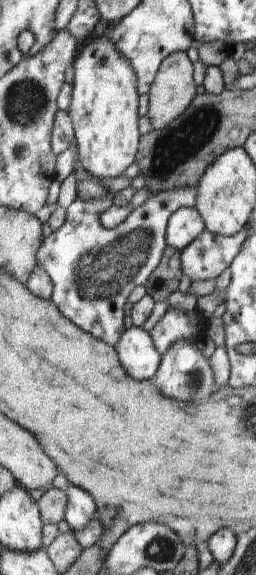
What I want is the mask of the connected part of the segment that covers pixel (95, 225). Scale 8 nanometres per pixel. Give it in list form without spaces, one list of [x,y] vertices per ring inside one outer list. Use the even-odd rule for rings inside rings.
[[[197,187],[166,190],[149,195],[140,207],[133,209],[130,215],[114,229],[105,228],[101,224],[101,217],[84,211],[84,201],[76,198],[66,208],[64,223],[43,239],[37,251],[37,265],[44,268],[53,283],[51,301],[76,327],[93,335],[97,340],[115,347],[124,333],[124,305],[134,287],[144,285],[148,276],[158,267],[164,248],[167,246],[164,229],[169,217],[180,208],[194,208]]]

